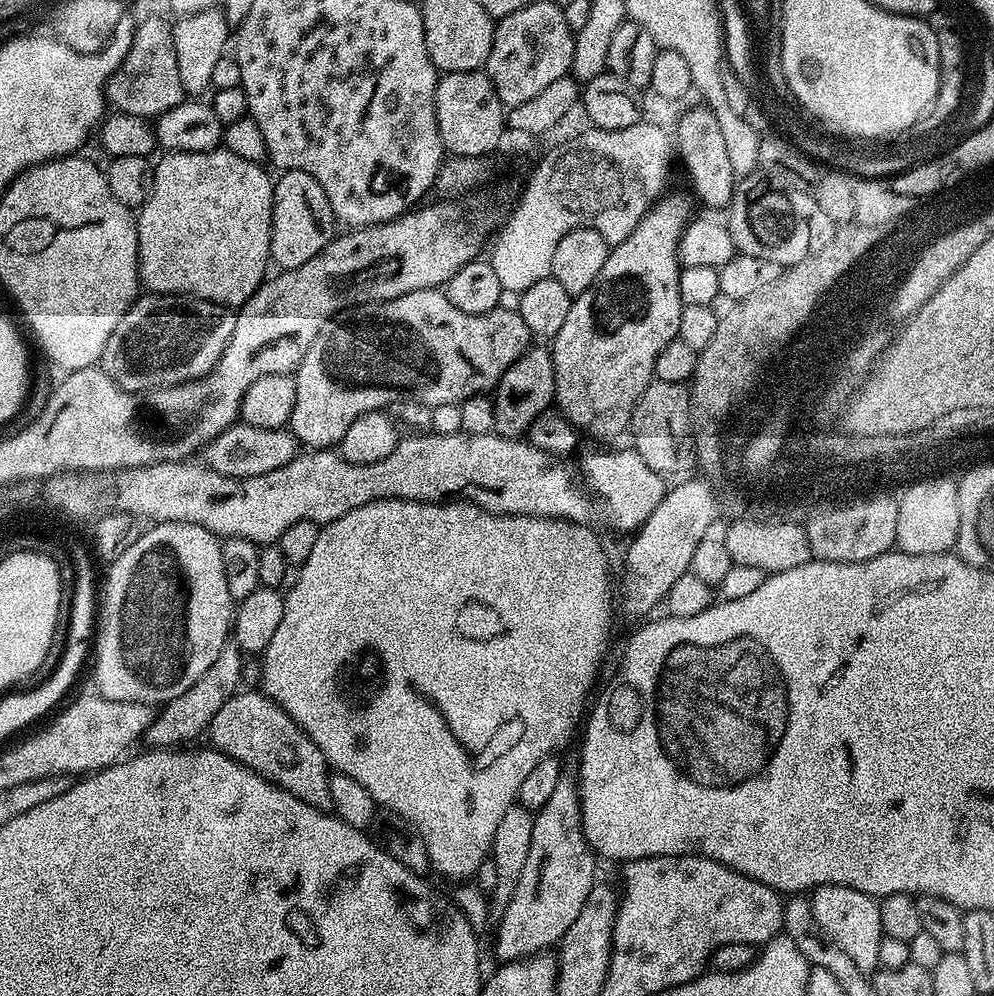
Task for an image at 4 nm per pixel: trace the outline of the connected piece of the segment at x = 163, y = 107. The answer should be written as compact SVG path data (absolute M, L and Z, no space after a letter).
M165 17L139 21L133 29L132 44L123 56L122 64L105 85L105 97L117 111L152 120L186 98L178 73L172 24Z

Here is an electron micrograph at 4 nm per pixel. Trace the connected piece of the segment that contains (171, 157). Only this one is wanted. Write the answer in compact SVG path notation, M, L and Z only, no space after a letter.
M223 150L214 152L169 152L155 161L154 186L150 198L139 209L136 221L138 234L138 250L140 251L140 278L143 287L152 294L175 294L185 298L209 300L225 306L239 306L259 290L266 279L264 271L270 268L270 230L272 229L272 185L273 177L267 176L261 165L246 162L246 158L238 158L238 154L230 154Z

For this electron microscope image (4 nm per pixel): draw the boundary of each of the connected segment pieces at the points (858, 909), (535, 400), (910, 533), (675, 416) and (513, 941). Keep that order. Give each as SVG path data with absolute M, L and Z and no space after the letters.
M823 884L811 889L810 899L814 918L830 942L835 942L853 960L854 966L858 966L858 970L865 974L875 973L879 965L878 946L885 938L879 903L862 890L837 884Z
M529 347L527 352L522 353L510 366L510 370L502 374L502 378L495 386L492 405L494 406L494 432L497 436L523 437L534 422L534 418L547 408L553 407L556 383L552 353L547 347L536 347Z
M917 479L908 487L905 487L899 493L904 497L904 503L898 510L898 534L896 535L895 547L899 551L906 554L938 554L939 552L952 552L956 547L956 539L958 538L958 484L955 479L953 480L922 480Z
M653 379L648 389L640 396L640 401L632 412L632 423L630 425L631 447L640 455L642 462L650 466L650 470L671 478L675 472L684 472L694 464L694 425L692 423L692 402L690 392L684 384L674 382L662 382Z
M561 775L558 787L552 796L533 815L534 835L530 837L530 855L526 857L526 866L518 877L518 886L506 906L506 910L495 921L496 924L496 956L497 961L525 960L527 956L543 953L551 946L559 945L560 939L570 930L574 918L582 911L586 903L586 894L598 883L596 863L598 857L588 844L586 834L582 830L582 814L580 813L580 789L577 781Z

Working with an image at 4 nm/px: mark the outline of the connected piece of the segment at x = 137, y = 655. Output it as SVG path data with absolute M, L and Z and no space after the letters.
M186 522L153 523L149 528L152 528L149 532L148 529L141 531L138 542L134 542L134 546L130 546L130 550L122 554L122 558L113 560L107 565L108 581L104 584L104 625L99 625L98 635L94 640L95 691L114 702L142 702L153 706L163 706L169 700L178 698L178 694L190 690L190 686L194 686L194 682L198 682L198 678L202 678L202 674L210 670L214 658L218 658L218 650L222 650L222 646L229 643L230 629L234 624L234 601L230 590L226 590L226 570L222 570L221 541L213 532Z

